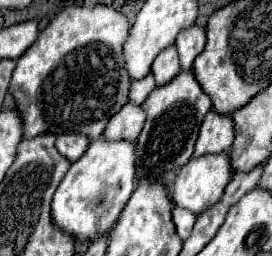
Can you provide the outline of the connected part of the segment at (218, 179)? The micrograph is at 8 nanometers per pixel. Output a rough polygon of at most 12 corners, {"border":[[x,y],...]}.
{"border":[[227,153],[191,157],[171,197],[199,215],[219,201],[233,169]]}

